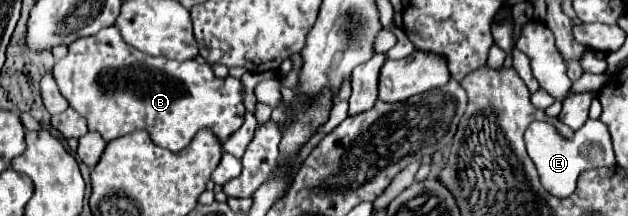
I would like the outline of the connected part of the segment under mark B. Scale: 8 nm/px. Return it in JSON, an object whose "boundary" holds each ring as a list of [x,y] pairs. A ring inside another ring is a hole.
{"boundary":[[[116,26],[102,28],[98,34],[80,38],[70,44],[68,56],[56,62],[52,74],[68,104],[88,120],[88,130],[100,132],[106,142],[142,128],[152,136],[156,144],[178,152],[186,148],[194,134],[204,126],[210,128],[220,142],[226,142],[240,128],[240,124],[244,124],[244,86],[238,78],[216,78],[208,64],[198,64],[196,60],[176,62],[164,56],[154,58],[144,52],[138,52],[130,44],[124,44]]]}

